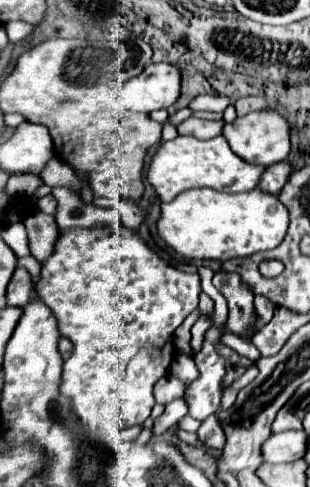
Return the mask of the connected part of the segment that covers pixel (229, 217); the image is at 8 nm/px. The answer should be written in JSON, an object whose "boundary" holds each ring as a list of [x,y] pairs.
{"boundary":[[[210,188],[180,192],[172,202],[162,204],[156,222],[158,236],[186,260],[242,258],[276,248],[288,228],[288,210],[278,196],[250,190],[242,194],[224,194]]]}

